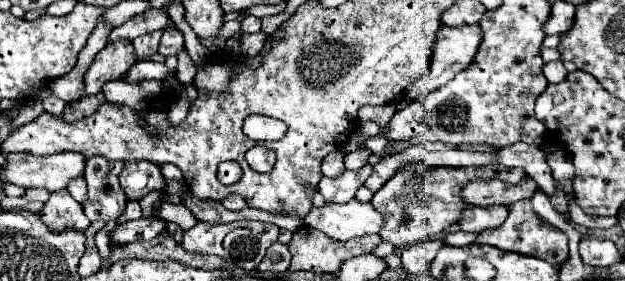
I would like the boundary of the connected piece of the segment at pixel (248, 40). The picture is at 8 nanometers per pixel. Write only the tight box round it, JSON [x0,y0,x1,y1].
[239,32,267,56]

